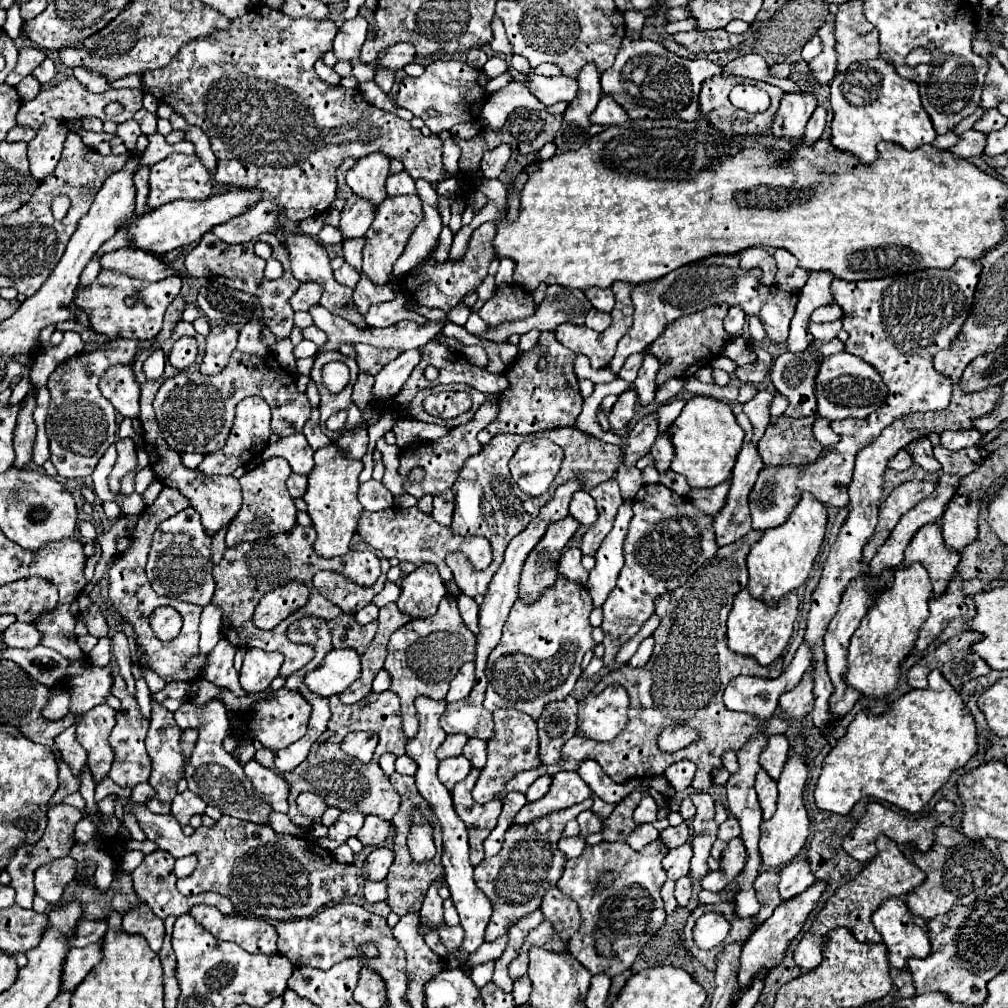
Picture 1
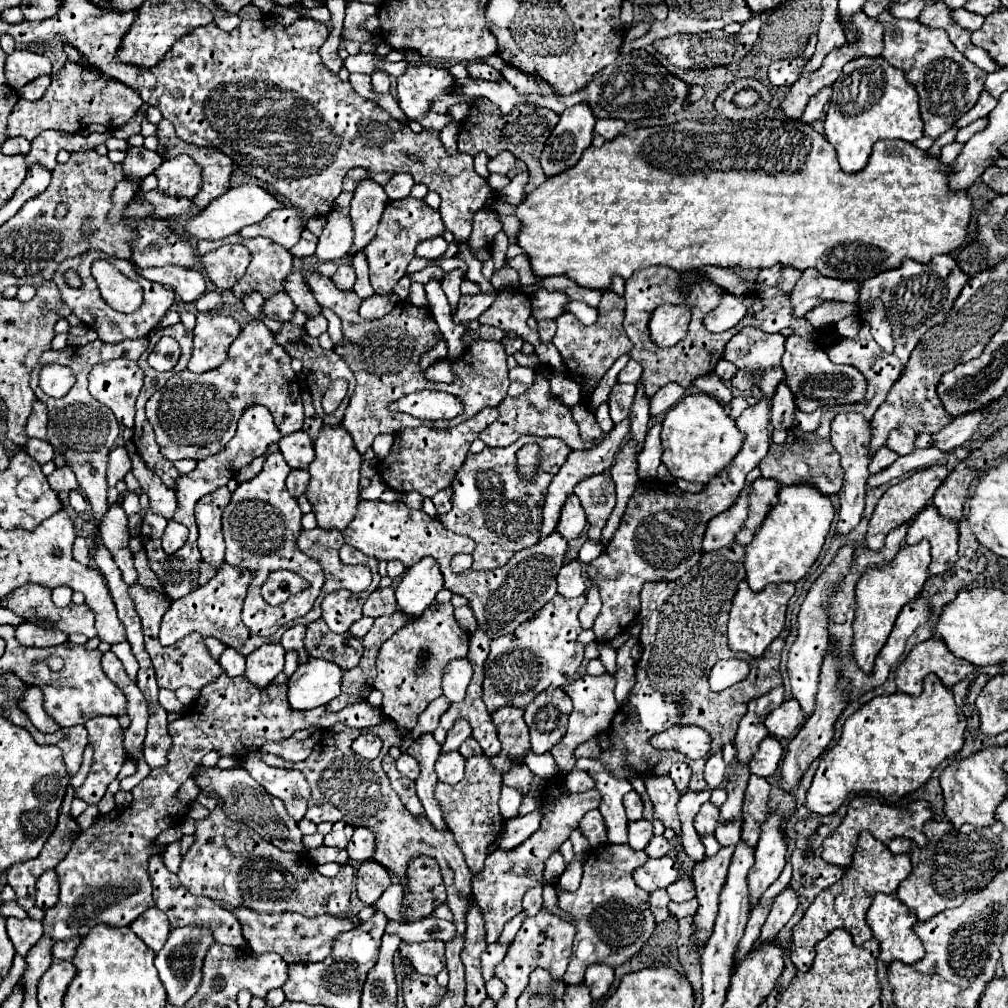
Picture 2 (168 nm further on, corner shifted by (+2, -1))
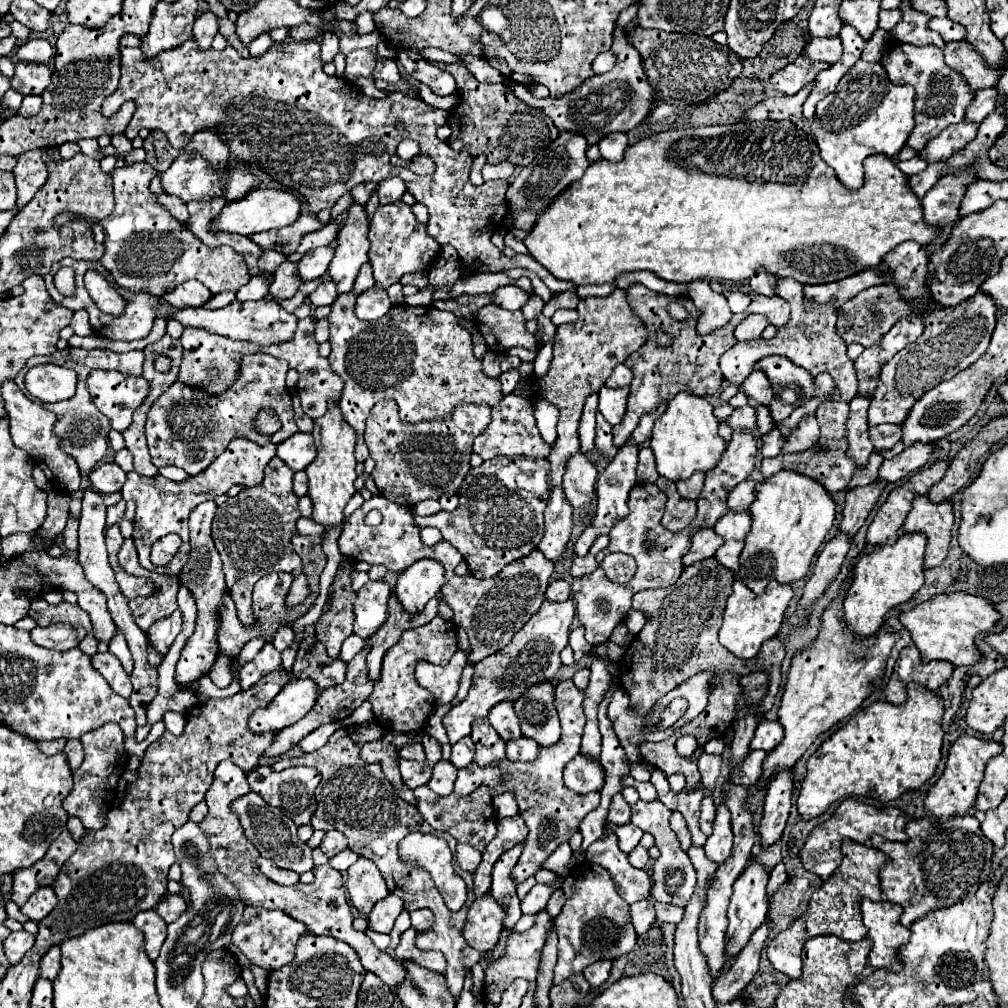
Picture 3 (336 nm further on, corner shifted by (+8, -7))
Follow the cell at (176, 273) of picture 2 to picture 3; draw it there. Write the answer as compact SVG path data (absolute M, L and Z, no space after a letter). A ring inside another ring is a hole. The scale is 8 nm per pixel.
M188 280L186 284L180 284L180 288L176 288L174 292L168 292L168 296L164 296L164 300L182 310L182 308L190 308L190 306L204 306L214 294L200 284L198 280Z

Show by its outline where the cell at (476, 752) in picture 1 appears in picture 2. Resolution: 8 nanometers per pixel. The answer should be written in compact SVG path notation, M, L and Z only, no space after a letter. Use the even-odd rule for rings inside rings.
M468 738L462 746L460 746L460 750L458 750L464 758L472 758L472 756L480 756L482 754L482 748L480 748L480 744L474 740L474 738Z

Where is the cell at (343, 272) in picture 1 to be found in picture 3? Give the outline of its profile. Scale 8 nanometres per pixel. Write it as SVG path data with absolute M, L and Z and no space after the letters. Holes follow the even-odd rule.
M332 280L320 282L320 286L310 294L310 302L314 306L330 306L334 300L336 300L336 286L332 284Z

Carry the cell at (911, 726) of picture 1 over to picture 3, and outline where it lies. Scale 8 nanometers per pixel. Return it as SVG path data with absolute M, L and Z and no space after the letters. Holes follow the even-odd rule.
M908 684L906 686L908 700L900 706L894 706L886 700L872 702L864 710L856 712L842 728L838 728L826 742L820 744L820 748L808 758L806 764L806 778L800 784L798 792L798 812L804 820L816 818L826 808L840 800L840 798L850 798L850 796L864 796L864 798L874 798L880 802L890 802L902 796L908 790L920 788L926 780L930 780L940 764L940 748L942 748L942 736L944 730L940 726L942 714L944 714L944 702L938 694L930 692L928 688L920 684Z

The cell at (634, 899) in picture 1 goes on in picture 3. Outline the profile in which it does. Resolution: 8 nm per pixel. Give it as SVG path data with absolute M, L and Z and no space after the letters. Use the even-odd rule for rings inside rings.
M592 862L576 864L564 880L562 890L566 892L566 902L562 912L554 918L558 930L558 962L554 968L554 984L560 984L572 974L582 972L600 958L616 960L618 956L628 954L636 944L636 932L632 930L628 916L630 906L620 900L612 878L604 868Z

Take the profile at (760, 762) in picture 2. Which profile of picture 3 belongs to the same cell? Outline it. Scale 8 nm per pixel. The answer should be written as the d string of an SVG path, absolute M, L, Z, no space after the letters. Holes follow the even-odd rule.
M752 750L744 758L744 762L732 772L732 776L730 776L732 784L740 784L740 786L746 786L746 788L750 788L752 784L756 784L758 778L762 776L762 762L764 762L764 758L766 758L764 752Z

